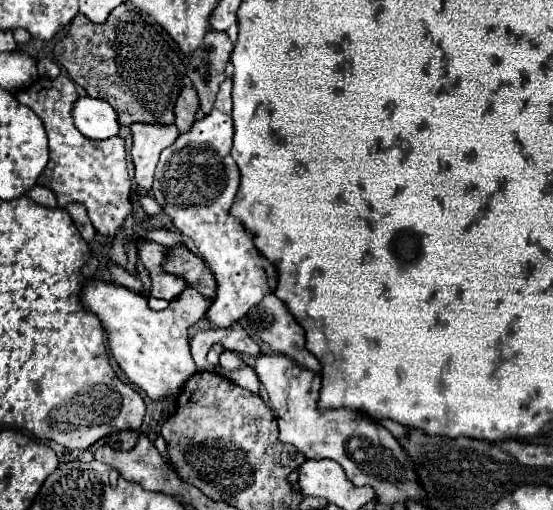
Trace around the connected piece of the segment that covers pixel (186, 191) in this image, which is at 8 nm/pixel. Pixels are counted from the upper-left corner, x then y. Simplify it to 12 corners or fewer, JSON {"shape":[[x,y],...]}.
{"shape":[[232,80],[160,154],[154,200],[214,272],[212,328],[278,284],[240,220]]}

